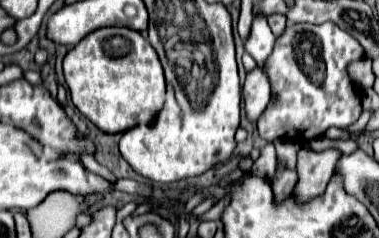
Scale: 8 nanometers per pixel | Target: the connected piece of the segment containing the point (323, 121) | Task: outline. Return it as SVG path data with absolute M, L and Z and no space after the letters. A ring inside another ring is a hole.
M287 23L263 65L271 81L271 103L257 119L259 135L267 141L285 137L303 143L323 135L329 127L353 125L361 115L361 97L347 75L347 65L363 55L359 41L333 23Z

